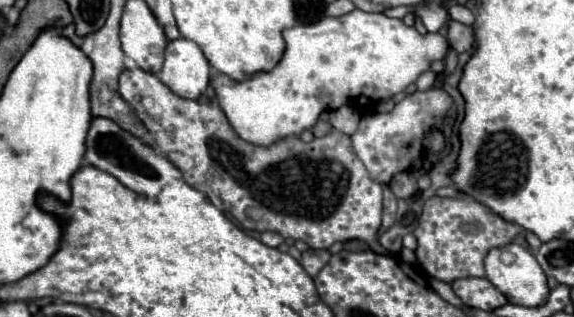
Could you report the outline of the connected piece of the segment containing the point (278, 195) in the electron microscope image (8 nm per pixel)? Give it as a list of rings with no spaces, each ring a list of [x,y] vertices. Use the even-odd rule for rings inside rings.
[[[140,68],[124,70],[120,74],[118,94],[130,106],[134,106],[138,96],[138,108],[134,108],[134,112],[142,120],[146,130],[154,134],[156,146],[162,150],[162,154],[176,168],[182,170],[184,180],[192,188],[204,192],[218,210],[234,216],[242,228],[256,232],[272,230],[284,238],[304,240],[314,250],[326,250],[334,242],[346,242],[346,240],[364,240],[368,244],[376,240],[376,232],[382,220],[380,184],[370,178],[368,170],[354,154],[350,138],[346,134],[332,130],[324,138],[314,138],[312,142],[302,142],[300,138],[288,138],[288,140],[278,140],[268,148],[260,148],[236,136],[230,124],[226,124],[226,118],[222,116],[218,104],[180,98],[172,94],[154,74]]]

